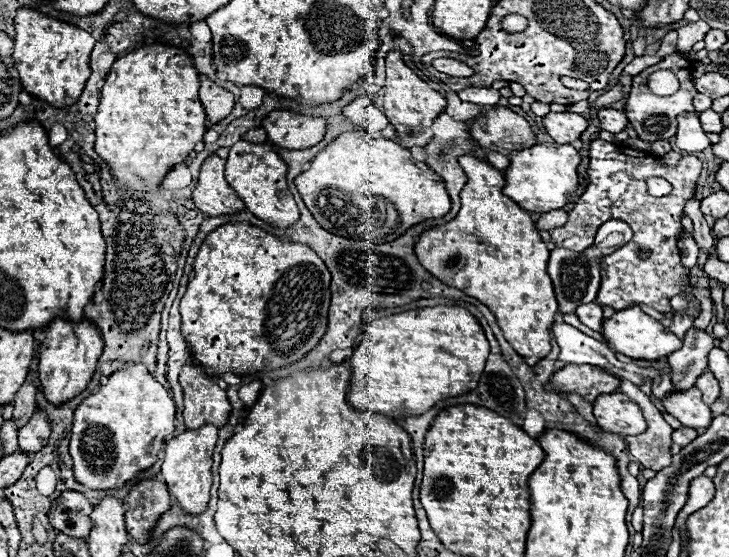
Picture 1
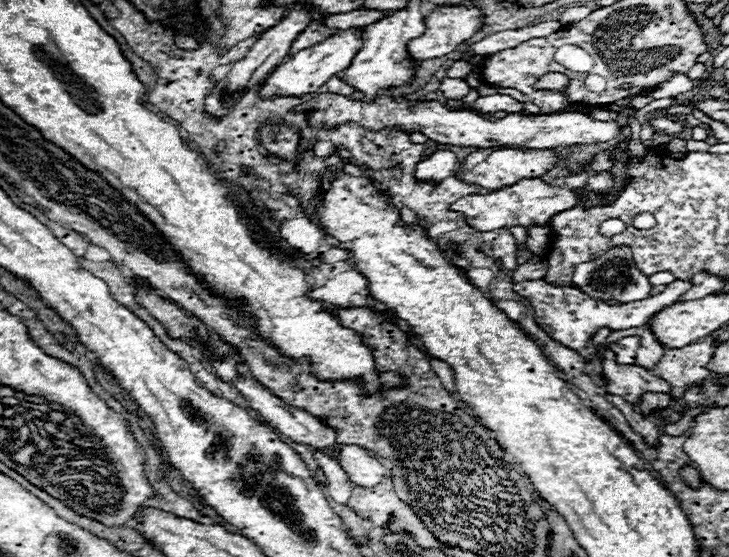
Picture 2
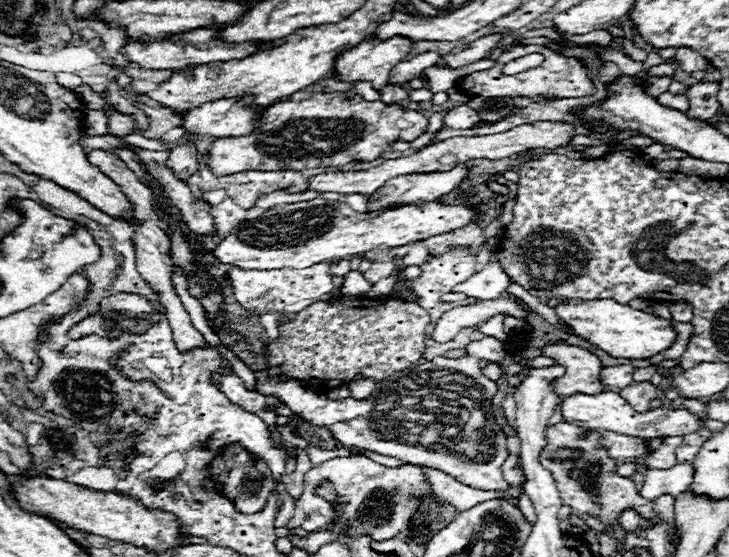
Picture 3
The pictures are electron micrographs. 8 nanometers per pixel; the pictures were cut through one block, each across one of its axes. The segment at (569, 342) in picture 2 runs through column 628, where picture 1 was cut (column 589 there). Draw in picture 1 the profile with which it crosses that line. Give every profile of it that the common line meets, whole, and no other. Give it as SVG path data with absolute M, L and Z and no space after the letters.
M596 302L582 304L576 308L576 314L578 314L580 322L586 324L588 328L592 328L596 332L602 330L602 308L600 308L600 304L596 304Z

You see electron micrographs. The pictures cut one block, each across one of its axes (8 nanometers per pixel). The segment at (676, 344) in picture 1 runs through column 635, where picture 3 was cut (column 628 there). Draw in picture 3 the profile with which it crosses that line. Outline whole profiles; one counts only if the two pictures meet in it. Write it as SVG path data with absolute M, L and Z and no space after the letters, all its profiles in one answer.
M614 300L560 304L554 310L576 332L576 336L592 342L594 346L598 346L600 350L608 352L614 358L628 358L628 360L652 358L668 350L676 340L676 330L672 326L672 320L664 320L660 316L634 310Z

